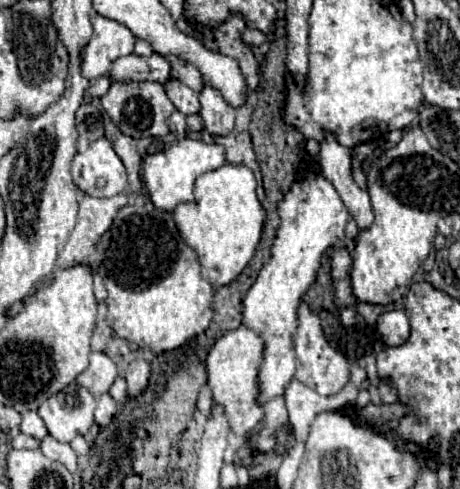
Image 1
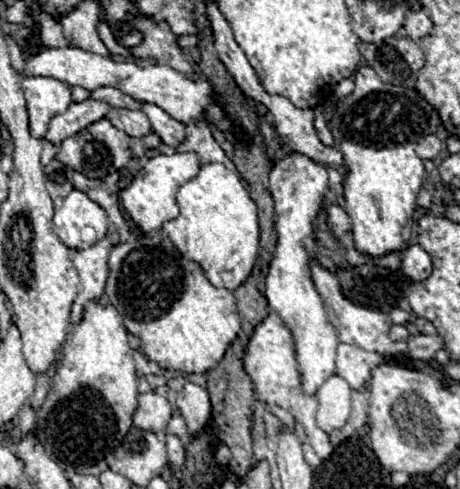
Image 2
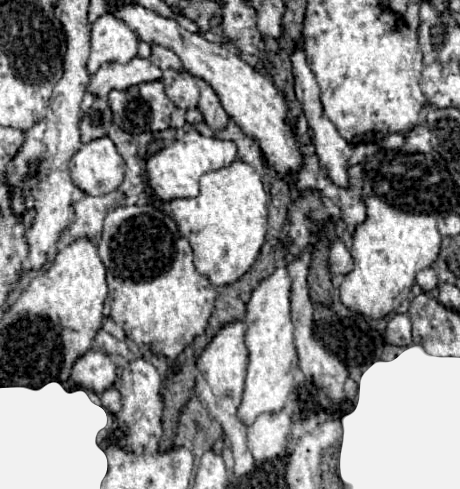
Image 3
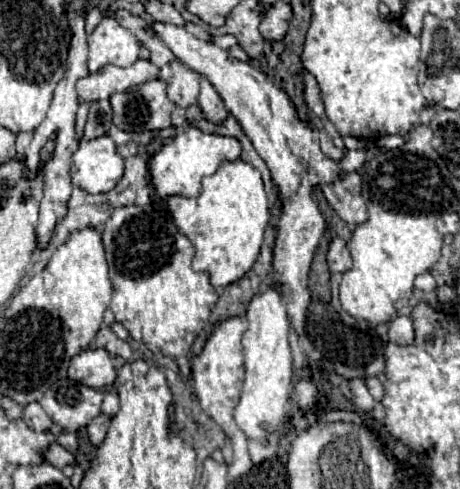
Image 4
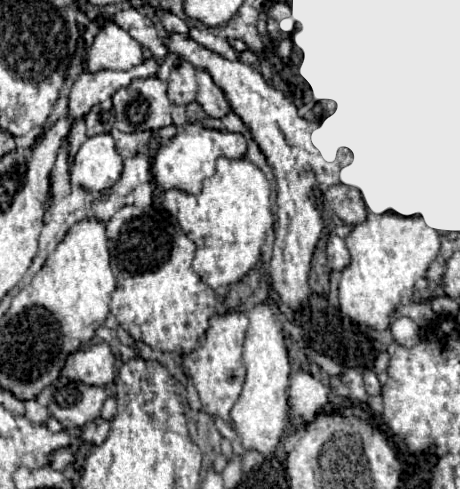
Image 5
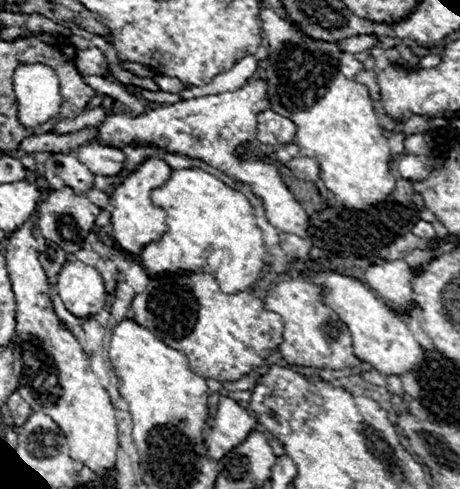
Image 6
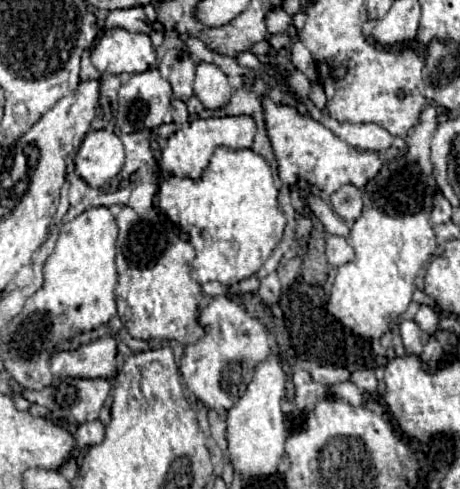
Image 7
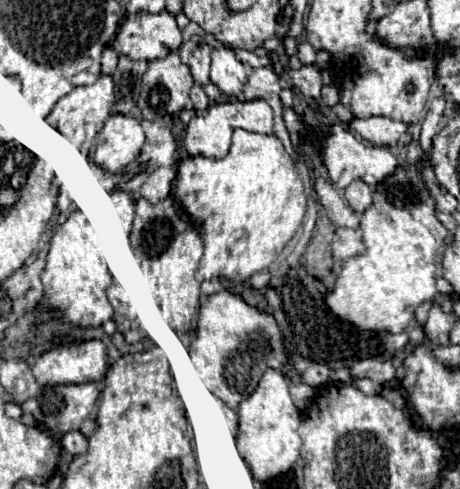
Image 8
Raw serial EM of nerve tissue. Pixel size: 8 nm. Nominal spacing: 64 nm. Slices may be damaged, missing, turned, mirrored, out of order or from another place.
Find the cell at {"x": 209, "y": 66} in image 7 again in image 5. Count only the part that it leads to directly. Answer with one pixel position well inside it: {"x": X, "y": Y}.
{"x": 211, "y": 98}

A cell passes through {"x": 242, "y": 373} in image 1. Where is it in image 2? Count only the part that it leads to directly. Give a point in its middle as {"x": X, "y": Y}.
{"x": 271, "y": 362}

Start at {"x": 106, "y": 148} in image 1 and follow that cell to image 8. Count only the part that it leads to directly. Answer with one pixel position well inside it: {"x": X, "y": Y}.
{"x": 121, "y": 139}

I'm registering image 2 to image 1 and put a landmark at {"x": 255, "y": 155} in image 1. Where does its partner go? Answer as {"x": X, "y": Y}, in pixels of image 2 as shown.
{"x": 221, "y": 152}

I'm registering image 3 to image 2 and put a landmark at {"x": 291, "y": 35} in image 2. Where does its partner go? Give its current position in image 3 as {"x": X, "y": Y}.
{"x": 363, "y": 71}

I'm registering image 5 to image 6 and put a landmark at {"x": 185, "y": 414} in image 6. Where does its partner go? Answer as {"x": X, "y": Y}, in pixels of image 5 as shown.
{"x": 72, "y": 321}

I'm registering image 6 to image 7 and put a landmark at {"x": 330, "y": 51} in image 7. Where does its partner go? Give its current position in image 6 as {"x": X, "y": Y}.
{"x": 149, "y": 42}

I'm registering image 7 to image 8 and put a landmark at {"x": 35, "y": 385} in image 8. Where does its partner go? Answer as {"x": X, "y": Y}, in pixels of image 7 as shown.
{"x": 49, "y": 376}

